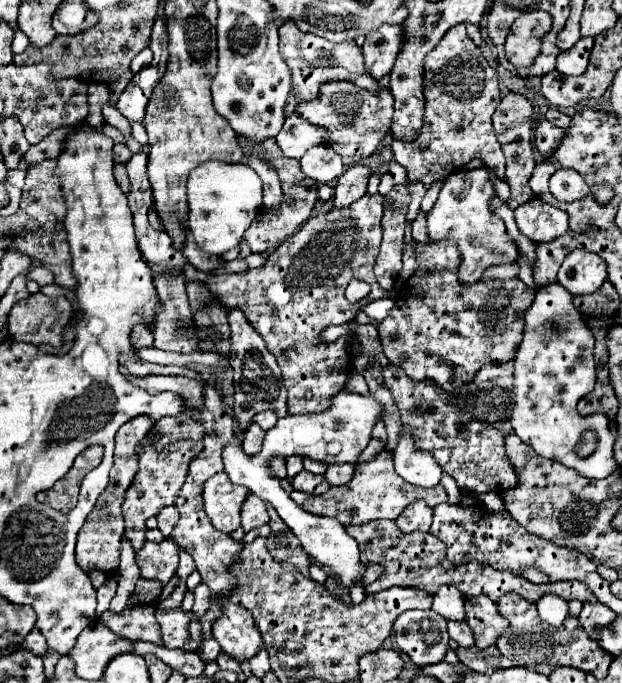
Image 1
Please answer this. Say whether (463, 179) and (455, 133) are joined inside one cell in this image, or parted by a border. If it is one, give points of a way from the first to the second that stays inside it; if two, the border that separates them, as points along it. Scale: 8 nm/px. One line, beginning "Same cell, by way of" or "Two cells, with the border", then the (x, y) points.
Two cells, with the border (443, 181), (446, 178), (448, 178), (450, 174), (456, 173), (457, 169), (464, 168)

